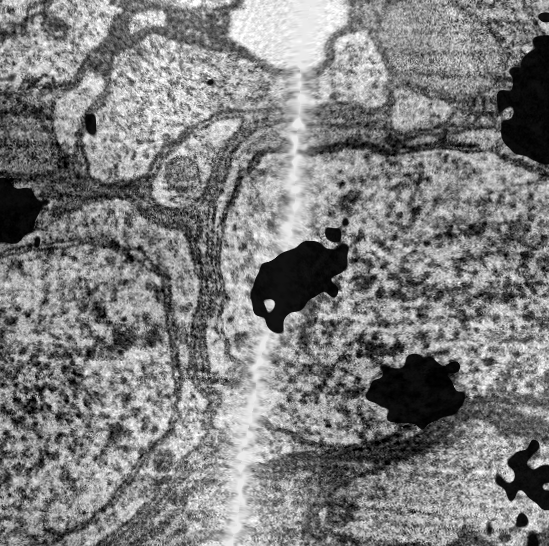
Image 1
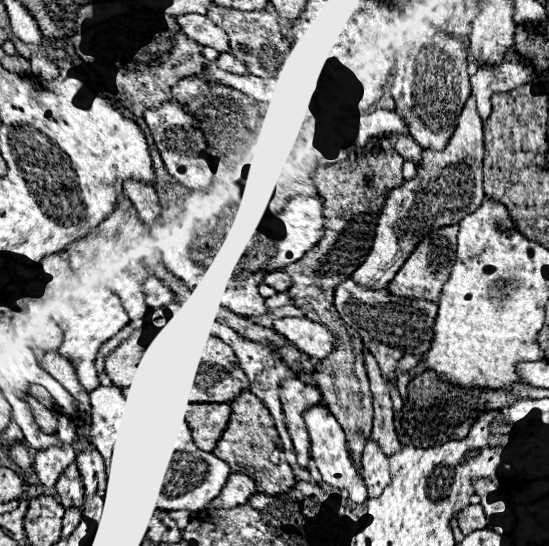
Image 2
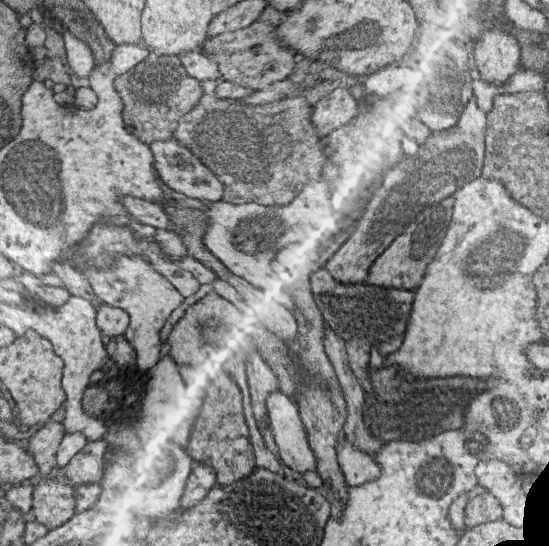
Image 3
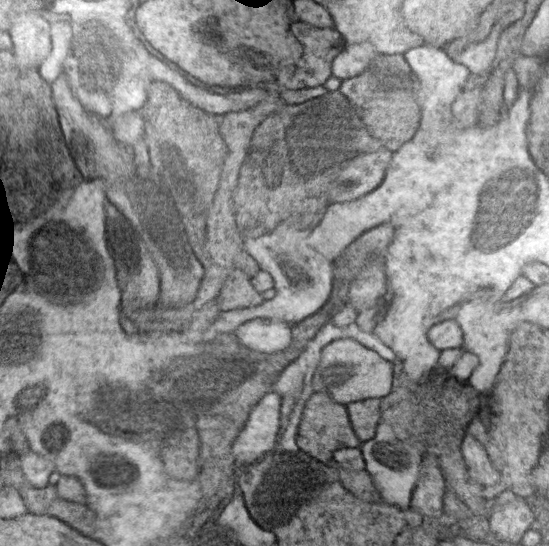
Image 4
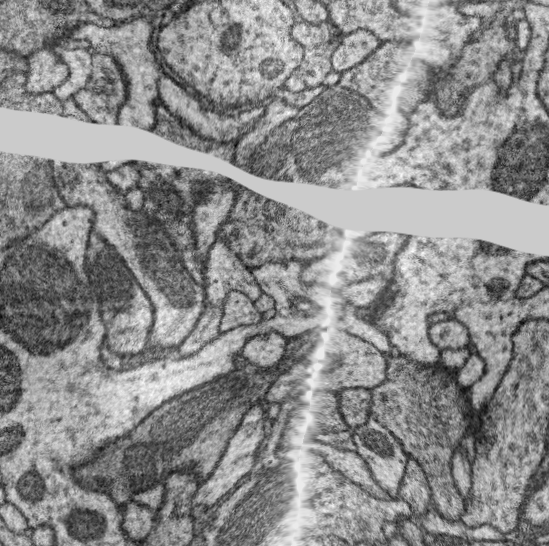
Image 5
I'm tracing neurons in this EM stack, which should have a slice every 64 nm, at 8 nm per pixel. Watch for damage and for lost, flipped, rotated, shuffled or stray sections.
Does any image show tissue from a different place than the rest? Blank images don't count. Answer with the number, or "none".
1

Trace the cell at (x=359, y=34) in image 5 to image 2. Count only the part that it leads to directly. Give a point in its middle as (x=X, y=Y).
(x=204, y=33)

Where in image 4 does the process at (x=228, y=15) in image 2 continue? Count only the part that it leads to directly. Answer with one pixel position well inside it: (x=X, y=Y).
(x=312, y=72)

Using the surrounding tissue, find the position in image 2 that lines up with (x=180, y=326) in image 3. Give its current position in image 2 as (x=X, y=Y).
(x=123, y=355)

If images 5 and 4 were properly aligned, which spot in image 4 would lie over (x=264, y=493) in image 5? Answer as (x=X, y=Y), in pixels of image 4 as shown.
(x=289, y=474)

